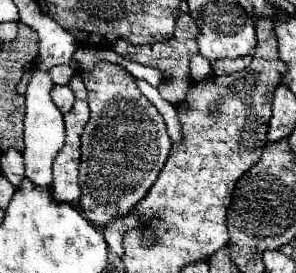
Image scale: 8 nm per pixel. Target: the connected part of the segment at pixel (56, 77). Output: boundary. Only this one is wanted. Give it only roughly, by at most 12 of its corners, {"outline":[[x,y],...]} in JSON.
{"outline":[[54,66],[50,76],[56,84],[68,84],[70,66]]}

